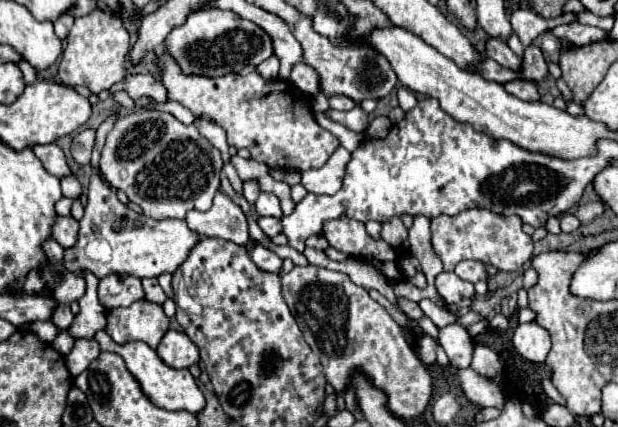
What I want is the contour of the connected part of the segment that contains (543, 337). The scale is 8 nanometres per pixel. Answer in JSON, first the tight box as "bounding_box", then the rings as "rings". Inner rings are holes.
{"bounding_box":[513,321,551,363],"rings":[[[535,321],[519,325],[513,333],[513,349],[531,363],[543,363],[551,349],[549,333],[545,333]]]}

